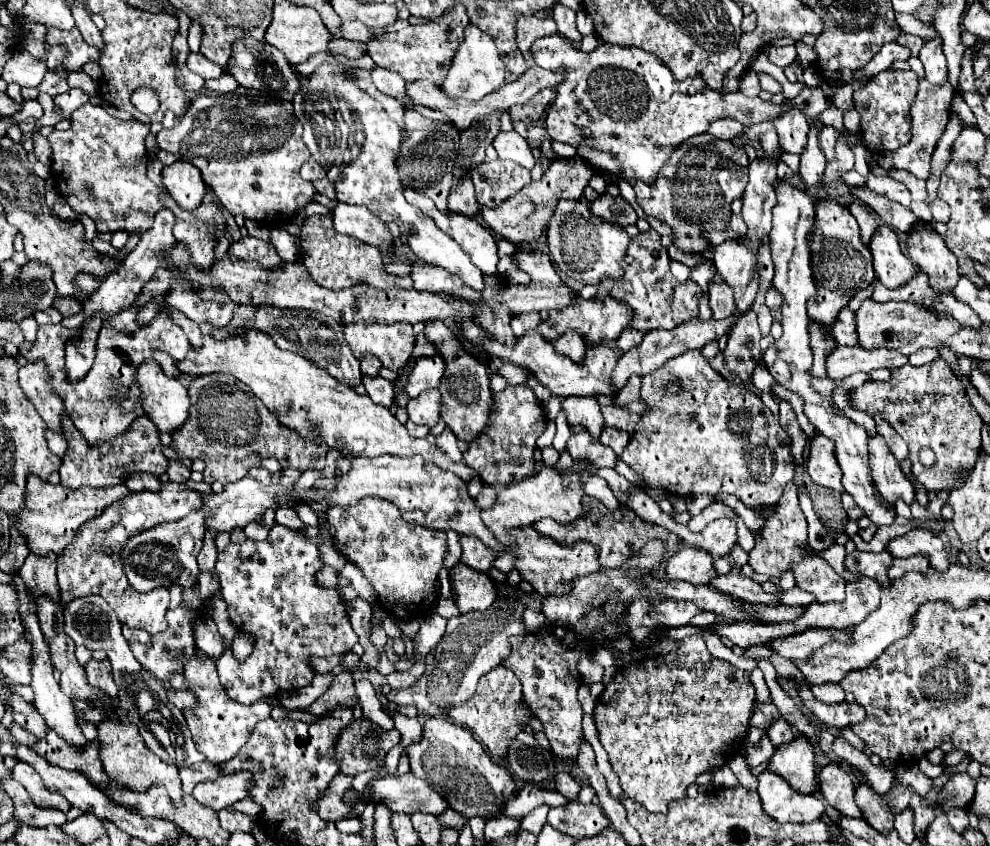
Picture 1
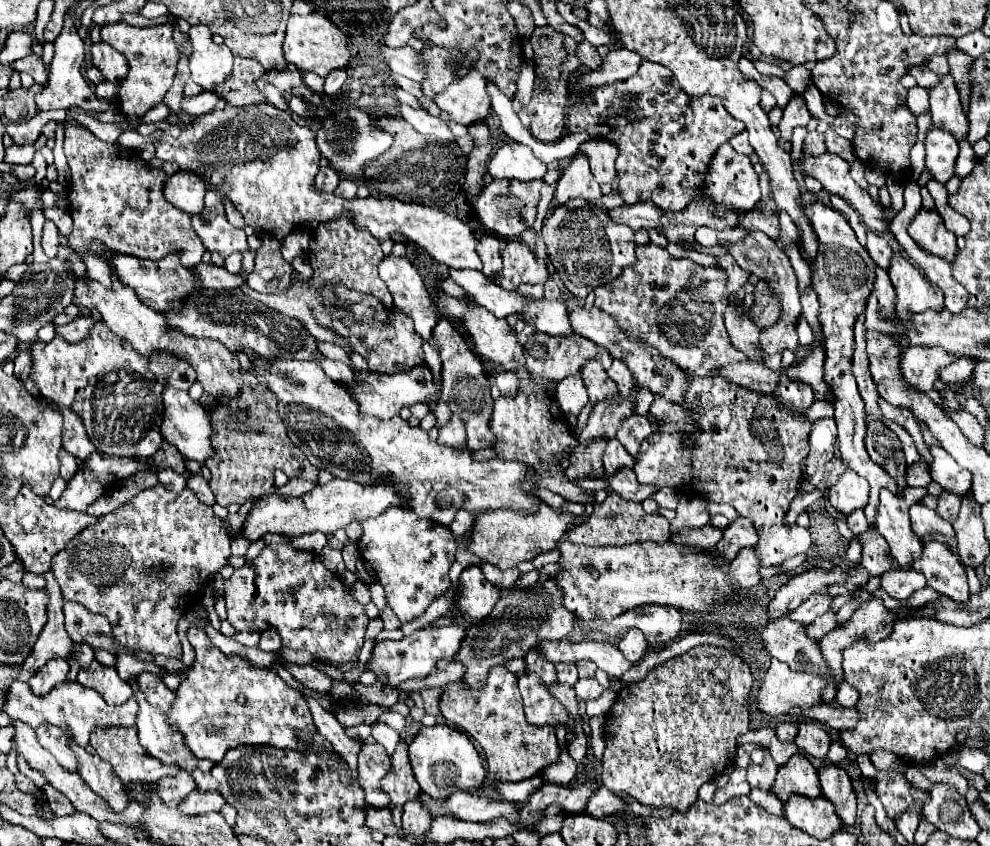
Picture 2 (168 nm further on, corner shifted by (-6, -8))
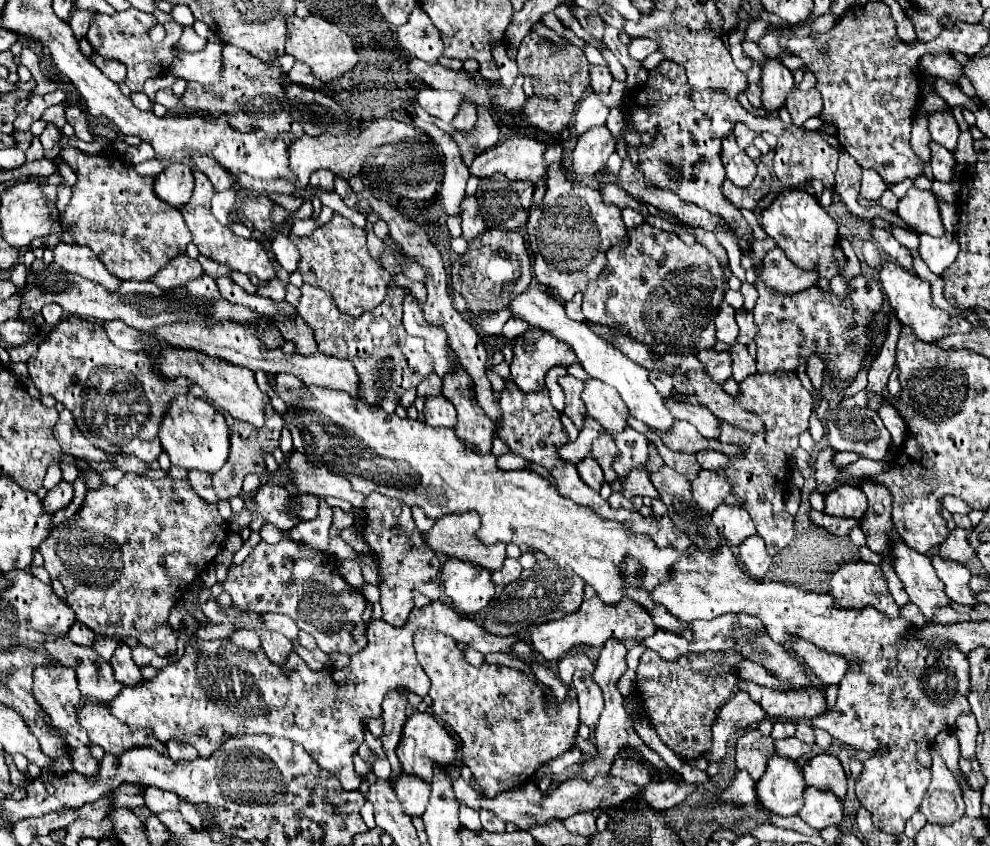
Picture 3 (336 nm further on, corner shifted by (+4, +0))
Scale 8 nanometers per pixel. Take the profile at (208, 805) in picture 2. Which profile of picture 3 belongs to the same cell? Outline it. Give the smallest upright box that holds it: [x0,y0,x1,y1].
[145,788,181,814]

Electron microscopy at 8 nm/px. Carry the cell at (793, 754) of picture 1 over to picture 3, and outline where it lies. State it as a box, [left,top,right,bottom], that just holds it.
[757,754,805,816]

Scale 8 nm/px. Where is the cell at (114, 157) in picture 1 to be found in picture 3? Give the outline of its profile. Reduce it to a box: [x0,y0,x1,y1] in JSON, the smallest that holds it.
[59,146,191,280]

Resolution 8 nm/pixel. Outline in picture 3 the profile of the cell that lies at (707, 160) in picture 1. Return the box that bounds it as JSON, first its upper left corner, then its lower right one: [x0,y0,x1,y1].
[721,136,755,188]

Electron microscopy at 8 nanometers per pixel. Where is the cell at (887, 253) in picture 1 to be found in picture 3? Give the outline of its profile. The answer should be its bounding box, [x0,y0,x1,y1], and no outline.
[879,260,971,342]

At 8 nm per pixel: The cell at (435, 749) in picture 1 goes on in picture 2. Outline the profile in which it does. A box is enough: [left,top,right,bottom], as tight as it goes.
[409,724,485,800]

